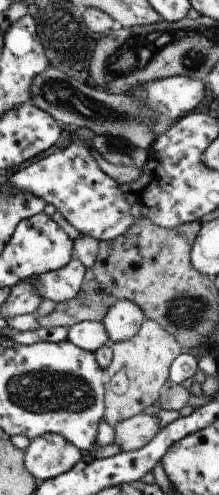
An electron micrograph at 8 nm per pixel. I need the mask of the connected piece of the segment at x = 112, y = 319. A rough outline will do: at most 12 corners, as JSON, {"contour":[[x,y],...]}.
{"contour":[[117,300],[102,324],[111,343],[131,339],[146,315],[131,300]]}

